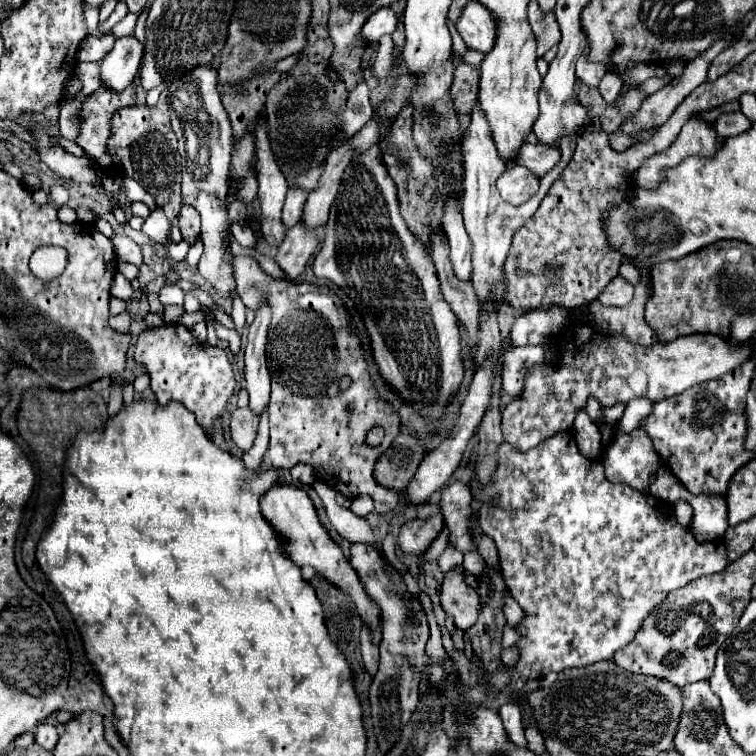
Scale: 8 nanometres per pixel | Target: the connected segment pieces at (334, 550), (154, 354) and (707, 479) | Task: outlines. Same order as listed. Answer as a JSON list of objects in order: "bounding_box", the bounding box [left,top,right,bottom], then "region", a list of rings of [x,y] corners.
[{"bounding_box":[261,485,381,631],"region":[[[273,485],[261,501],[261,511],[263,511],[263,517],[267,519],[267,523],[271,523],[271,527],[275,529],[275,535],[279,535],[283,539],[283,553],[297,567],[311,565],[327,583],[331,583],[339,591],[347,593],[351,597],[353,605],[357,607],[357,613],[359,613],[363,625],[367,625],[371,631],[381,625],[379,607],[371,601],[371,597],[367,597],[367,591],[363,589],[363,583],[359,581],[359,575],[355,573],[355,569],[345,559],[339,545],[335,545],[331,541],[329,533],[319,523],[317,511],[315,511],[309,495],[303,489],[297,489],[293,485]]]},{"bounding_box":[135,323,235,431],"region":[[[177,323],[166,324],[155,329],[147,329],[135,343],[135,359],[147,367],[151,375],[151,391],[159,403],[179,401],[197,417],[199,425],[209,431],[213,419],[221,417],[221,411],[227,405],[235,389],[233,365],[227,359],[227,353],[219,347],[199,345],[187,329],[177,329]]]},{"bounding_box":[639,359,755,495],"region":[[[747,359],[719,379],[693,385],[675,397],[655,403],[653,411],[639,425],[639,429],[649,435],[653,449],[661,455],[665,467],[693,495],[723,495],[735,471],[755,457],[753,451],[745,449],[745,397],[753,373],[755,361]]]}]

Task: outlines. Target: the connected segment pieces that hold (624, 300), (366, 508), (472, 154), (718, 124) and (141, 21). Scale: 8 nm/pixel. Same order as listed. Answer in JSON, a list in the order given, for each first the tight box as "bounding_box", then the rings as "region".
[{"bounding_box":[599,277,633,307],"region":[[[615,277],[605,291],[599,295],[603,305],[613,305],[613,307],[625,307],[633,299],[633,285],[629,285],[623,277]]]},{"bounding_box":[349,495,373,517],"region":[[[361,495],[361,497],[357,497],[357,499],[351,503],[349,509],[351,509],[357,517],[365,517],[365,515],[369,515],[369,513],[373,511],[373,501],[371,501],[371,497]]]},{"bounding_box":[461,101,575,307],"region":[[[475,101],[473,111],[471,111],[471,125],[467,127],[467,133],[463,137],[463,149],[461,149],[463,151],[463,169],[465,169],[461,207],[463,207],[465,227],[467,227],[467,233],[469,233],[471,243],[473,243],[473,273],[471,273],[471,281],[473,281],[475,293],[477,293],[481,303],[485,303],[487,297],[491,297],[495,307],[499,307],[503,303],[503,295],[505,295],[503,263],[507,259],[513,233],[537,211],[541,199],[545,197],[549,187],[559,178],[559,175],[561,175],[570,161],[575,147],[575,135],[563,137],[559,145],[561,163],[540,179],[537,195],[531,197],[529,201],[525,201],[523,205],[517,205],[517,207],[509,205],[509,203],[505,203],[501,199],[501,195],[499,195],[499,191],[495,187],[495,181],[501,175],[501,171],[505,171],[505,165],[503,165],[503,161],[499,161],[499,153],[495,149],[495,141],[491,141],[491,127],[487,125],[487,117],[483,117],[483,109],[479,109],[479,103]]]},{"bounding_box":[715,111,751,137],"region":[[[731,111],[731,113],[721,113],[715,121],[715,131],[719,137],[735,137],[751,127],[751,121],[741,111]]]},{"bounding_box":[134,3,150,45],"region":[[[147,3],[143,11],[139,14],[139,18],[135,27],[134,36],[145,45],[145,25],[147,15],[150,9],[150,3]]]}]

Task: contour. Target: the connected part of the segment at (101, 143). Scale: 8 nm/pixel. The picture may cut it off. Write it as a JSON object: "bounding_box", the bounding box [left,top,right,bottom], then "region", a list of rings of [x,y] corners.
{"bounding_box":[77,85,135,169],"region":[[[99,85],[99,89],[95,89],[95,93],[91,93],[85,101],[83,101],[83,123],[81,123],[81,133],[77,137],[77,143],[95,157],[99,167],[109,169],[113,165],[107,147],[107,137],[109,137],[109,121],[111,115],[119,109],[125,107],[127,103],[135,101],[135,91],[133,85],[129,85],[129,89],[125,89],[123,93],[113,93],[103,89],[103,85]]]}

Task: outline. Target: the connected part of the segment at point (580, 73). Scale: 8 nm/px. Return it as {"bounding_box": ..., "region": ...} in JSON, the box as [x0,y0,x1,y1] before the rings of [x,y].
{"bounding_box":[577,45,607,87],"region":[[[589,45],[585,47],[583,55],[577,61],[577,77],[587,83],[589,87],[597,87],[601,77],[607,73],[607,67],[603,63],[593,63],[589,61]]]}

